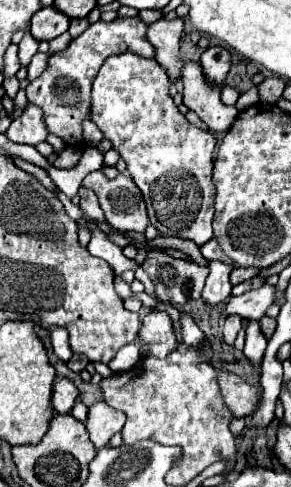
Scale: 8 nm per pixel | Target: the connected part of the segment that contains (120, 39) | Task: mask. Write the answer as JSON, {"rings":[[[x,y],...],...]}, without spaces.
{"rings":[[[116,18],[112,22],[98,20],[90,24],[82,36],[74,38],[66,50],[48,58],[48,68],[26,88],[26,96],[32,104],[44,110],[44,122],[52,134],[62,138],[66,146],[82,146],[82,120],[90,114],[90,84],[96,78],[102,62],[112,54],[134,52],[138,56],[152,58],[152,44],[146,40],[146,24],[136,18]]]}

